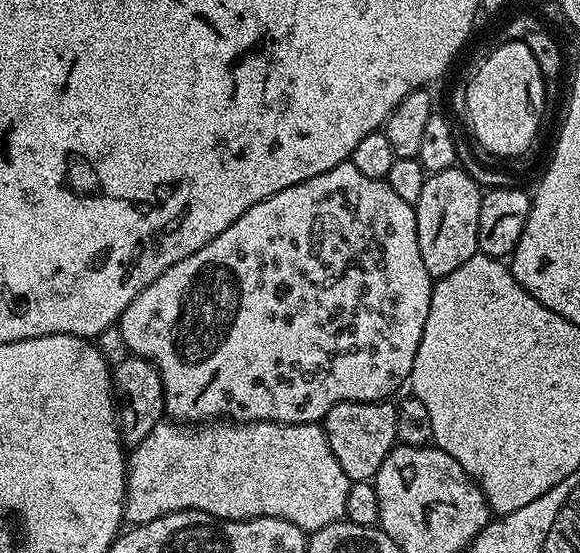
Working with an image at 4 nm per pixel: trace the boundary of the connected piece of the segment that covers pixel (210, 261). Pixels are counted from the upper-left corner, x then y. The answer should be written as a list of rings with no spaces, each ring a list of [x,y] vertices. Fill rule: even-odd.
[[[346,162],[287,190],[279,190],[274,196],[251,206],[251,210],[227,226],[223,234],[207,242],[207,246],[175,262],[175,266],[155,278],[151,286],[144,288],[133,299],[131,306],[127,306],[120,318],[119,329],[122,336],[127,338],[131,351],[138,352],[141,358],[152,358],[155,361],[165,381],[170,417],[181,422],[205,422],[210,418],[229,418],[232,412],[242,412],[245,415],[242,417],[249,422],[267,420],[282,424],[309,424],[324,421],[324,416],[344,400],[377,402],[392,397],[389,395],[412,377],[413,363],[433,301],[435,278],[429,272],[415,274],[415,270],[407,270],[413,256],[417,260],[421,253],[421,250],[415,250],[421,248],[415,246],[415,240],[423,239],[417,226],[417,209],[400,196],[402,193],[392,183],[385,183],[389,182],[372,176],[361,178],[361,169],[356,163]],[[355,184],[361,190],[361,200],[353,202],[351,216],[331,216],[331,198],[341,202],[343,190],[355,190]],[[345,278],[361,282],[361,286],[353,286],[363,288],[363,292],[369,290],[369,286],[375,286],[377,290],[379,280],[385,280],[385,284],[389,280],[387,310],[391,308],[391,296],[399,304],[397,314],[387,312],[385,316],[391,316],[391,322],[395,316],[397,328],[403,328],[405,366],[401,372],[406,372],[403,378],[393,374],[347,376],[345,382],[345,374],[339,368],[339,354],[335,354],[335,330],[327,324],[327,314],[335,314],[335,310],[339,310],[337,282],[343,286]]]

